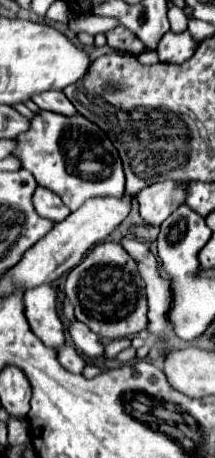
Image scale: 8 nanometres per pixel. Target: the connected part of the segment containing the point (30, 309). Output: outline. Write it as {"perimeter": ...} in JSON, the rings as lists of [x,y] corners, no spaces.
{"perimeter":[[[51,285],[25,291],[25,315],[33,333],[53,349],[63,347],[65,329],[57,313],[57,293]]]}

